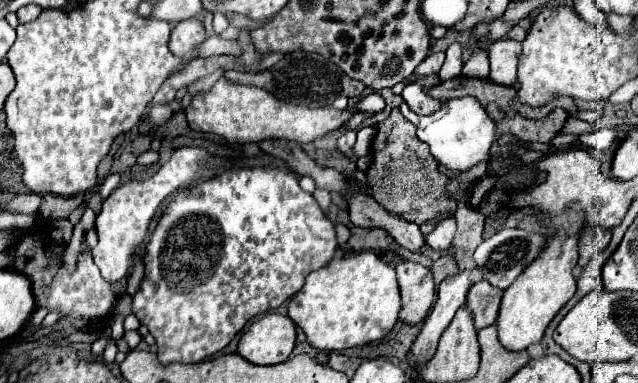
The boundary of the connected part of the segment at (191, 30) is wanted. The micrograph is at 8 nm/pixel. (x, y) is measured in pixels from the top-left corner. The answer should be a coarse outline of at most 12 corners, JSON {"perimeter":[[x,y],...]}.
{"perimeter":[[198,18],[178,22],[170,36],[170,52],[184,64],[194,58],[194,46],[206,30]]}

